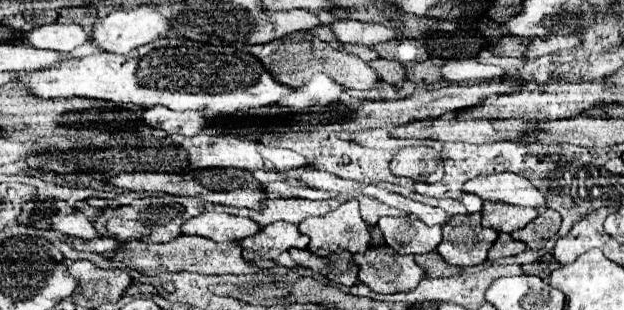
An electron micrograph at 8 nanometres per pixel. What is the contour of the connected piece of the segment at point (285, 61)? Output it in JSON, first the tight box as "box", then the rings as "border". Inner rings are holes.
{"box":[249,32,377,90],"border":[[[295,32],[285,38],[267,42],[267,44],[255,44],[249,48],[249,54],[253,54],[279,84],[285,84],[289,88],[297,88],[311,74],[317,74],[317,72],[323,72],[329,78],[333,78],[337,84],[341,84],[345,88],[353,88],[353,90],[371,90],[377,84],[377,74],[373,72],[373,68],[367,62],[359,60],[353,54],[333,50],[327,42],[315,38],[307,32]]]}

